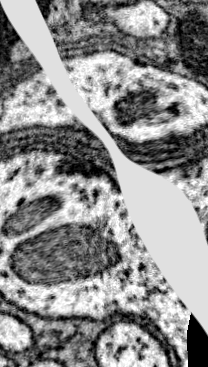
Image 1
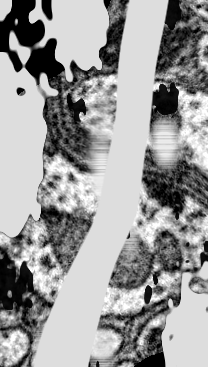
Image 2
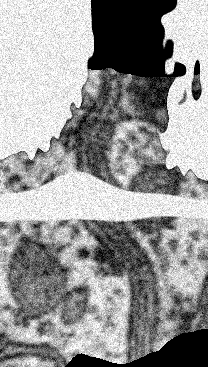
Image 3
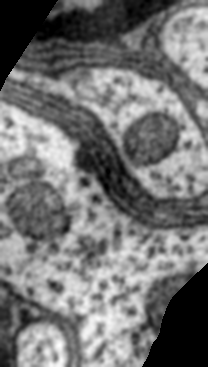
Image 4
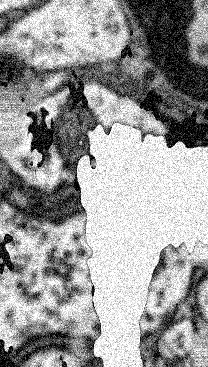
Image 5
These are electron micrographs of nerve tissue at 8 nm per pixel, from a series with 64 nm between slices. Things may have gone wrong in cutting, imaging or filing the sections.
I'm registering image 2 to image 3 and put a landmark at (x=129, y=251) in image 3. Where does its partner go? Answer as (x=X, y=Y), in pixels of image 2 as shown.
(x=172, y=178)

